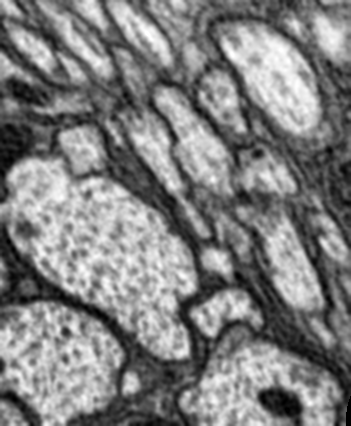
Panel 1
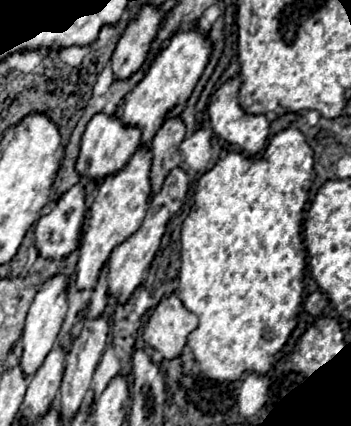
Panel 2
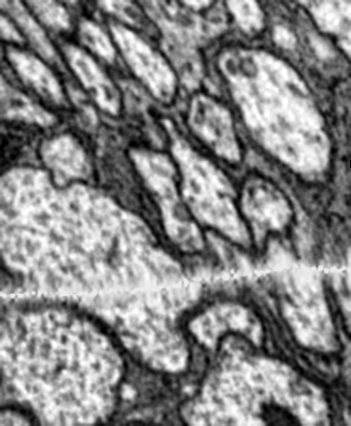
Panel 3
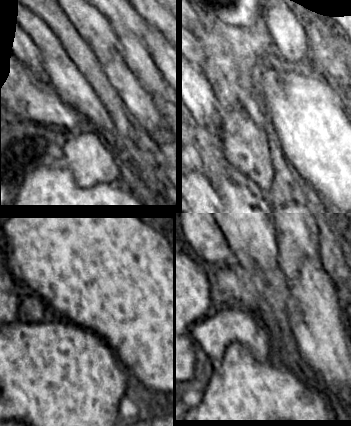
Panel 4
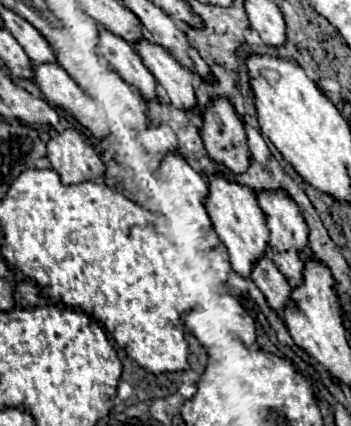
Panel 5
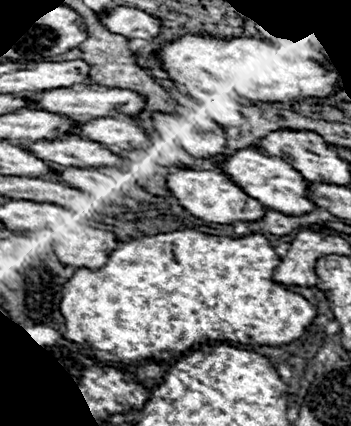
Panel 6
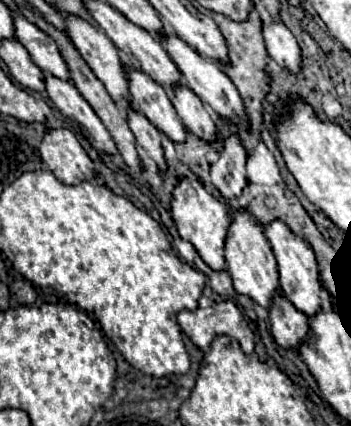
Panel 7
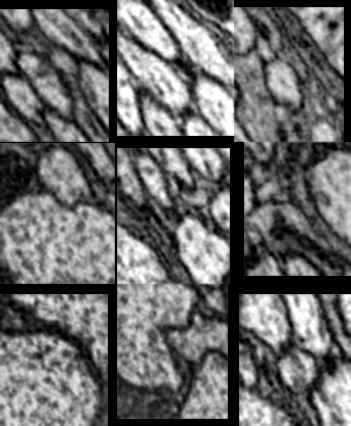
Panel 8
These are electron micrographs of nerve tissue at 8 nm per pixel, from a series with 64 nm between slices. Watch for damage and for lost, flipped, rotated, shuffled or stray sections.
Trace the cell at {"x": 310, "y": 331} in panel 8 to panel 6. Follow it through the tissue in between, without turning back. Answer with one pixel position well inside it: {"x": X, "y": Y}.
{"x": 312, "y": 156}

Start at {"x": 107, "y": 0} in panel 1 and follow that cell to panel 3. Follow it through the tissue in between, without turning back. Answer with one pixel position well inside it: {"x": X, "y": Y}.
{"x": 150, "y": 68}

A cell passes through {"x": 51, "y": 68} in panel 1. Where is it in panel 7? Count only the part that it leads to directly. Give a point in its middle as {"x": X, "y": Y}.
{"x": 64, "y": 96}

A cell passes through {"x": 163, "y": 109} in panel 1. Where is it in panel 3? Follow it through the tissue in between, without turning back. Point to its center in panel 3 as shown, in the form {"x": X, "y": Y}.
{"x": 210, "y": 195}

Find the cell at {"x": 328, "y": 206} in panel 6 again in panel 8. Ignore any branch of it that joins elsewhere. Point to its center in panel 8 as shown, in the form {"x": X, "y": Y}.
{"x": 298, "y": 370}

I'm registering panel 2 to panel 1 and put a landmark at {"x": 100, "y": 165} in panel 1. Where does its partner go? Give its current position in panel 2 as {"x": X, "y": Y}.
{"x": 173, "y": 302}

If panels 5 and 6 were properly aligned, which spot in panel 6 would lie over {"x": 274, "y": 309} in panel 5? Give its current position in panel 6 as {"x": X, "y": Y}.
{"x": 342, "y": 209}

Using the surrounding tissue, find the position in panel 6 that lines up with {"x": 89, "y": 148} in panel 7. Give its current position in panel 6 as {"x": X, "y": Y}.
{"x": 91, "y": 224}

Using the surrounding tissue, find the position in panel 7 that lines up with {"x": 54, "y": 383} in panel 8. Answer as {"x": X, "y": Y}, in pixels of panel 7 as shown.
{"x": 65, "y": 356}

